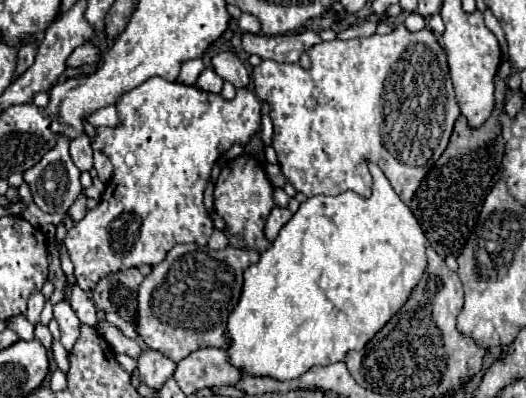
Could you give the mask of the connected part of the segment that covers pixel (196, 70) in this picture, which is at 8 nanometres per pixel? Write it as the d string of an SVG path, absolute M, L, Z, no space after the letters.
M200 58L188 60L188 62L184 62L184 66L182 66L182 72L180 72L180 76L178 76L178 82L186 84L186 86L194 86L196 80L198 80L198 76L200 76L204 70L206 70L206 66L204 66L204 62L202 62Z

